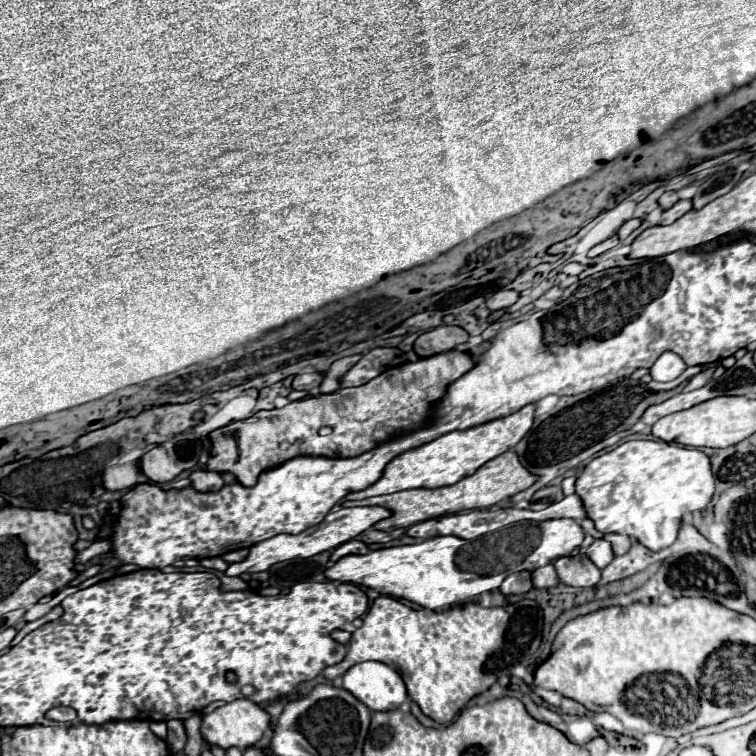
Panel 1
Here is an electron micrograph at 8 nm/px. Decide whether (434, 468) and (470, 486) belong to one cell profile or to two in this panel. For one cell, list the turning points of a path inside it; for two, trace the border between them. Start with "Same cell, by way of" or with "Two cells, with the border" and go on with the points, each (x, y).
Two cells, with the border (402, 491), (418, 488), (438, 489), (439, 487), (454, 485), (461, 481), (461, 479), (473, 475), (485, 463), (497, 457)

